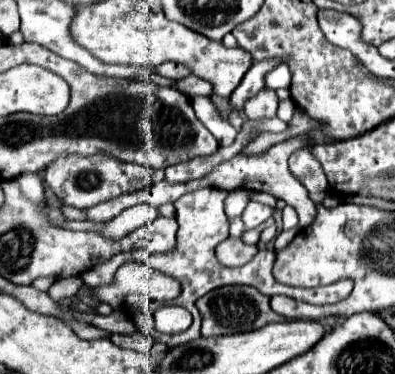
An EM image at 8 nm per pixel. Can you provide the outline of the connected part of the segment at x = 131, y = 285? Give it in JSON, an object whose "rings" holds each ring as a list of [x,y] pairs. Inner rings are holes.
{"rings":[[[129,262],[116,271],[112,285],[94,289],[94,297],[108,303],[116,311],[122,307],[124,298],[136,289],[150,299],[172,301],[180,295],[180,281],[152,269],[150,265]]]}

